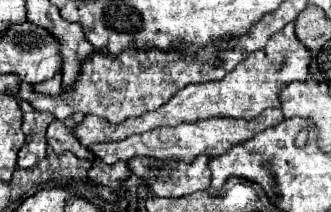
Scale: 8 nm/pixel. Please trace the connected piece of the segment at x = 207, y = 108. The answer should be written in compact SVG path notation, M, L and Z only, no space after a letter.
M290 22L268 40L266 50L252 52L244 62L240 62L222 80L206 82L206 84L188 84L186 88L176 92L176 96L172 96L172 100L164 104L162 108L158 108L156 112L146 112L142 116L128 118L122 124L110 124L108 120L100 116L86 116L82 124L76 128L76 136L82 142L82 146L92 146L96 142L124 140L132 134L142 134L160 126L178 126L180 122L198 122L198 120L214 118L214 116L250 120L266 108L280 108L278 94L290 82L306 80L308 66L310 66L310 50L296 38L294 22Z

